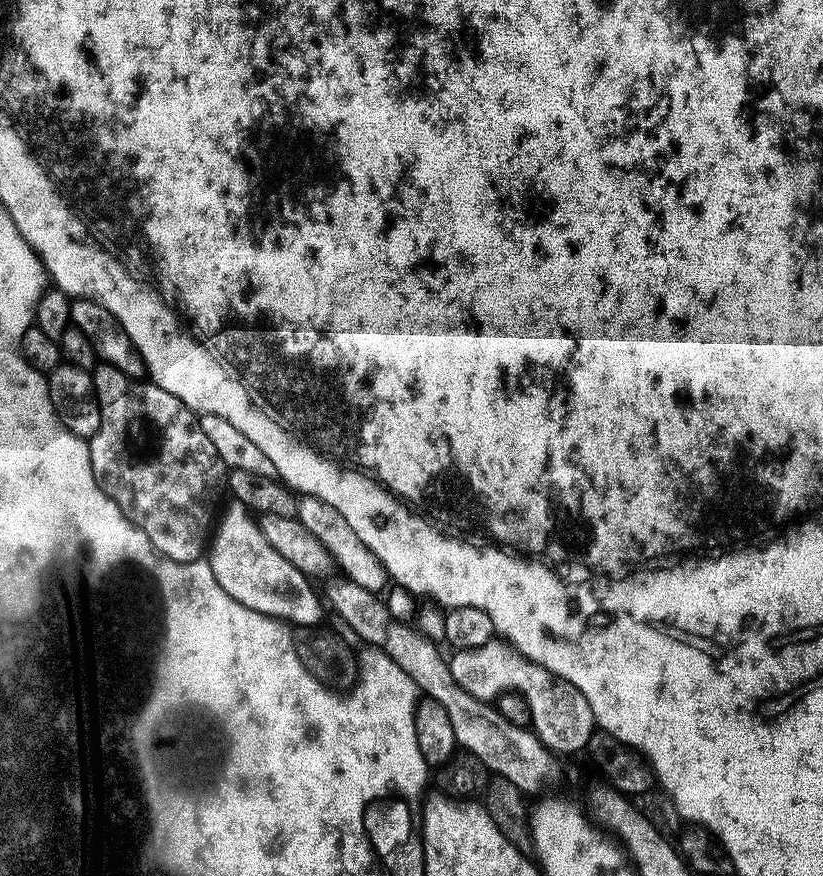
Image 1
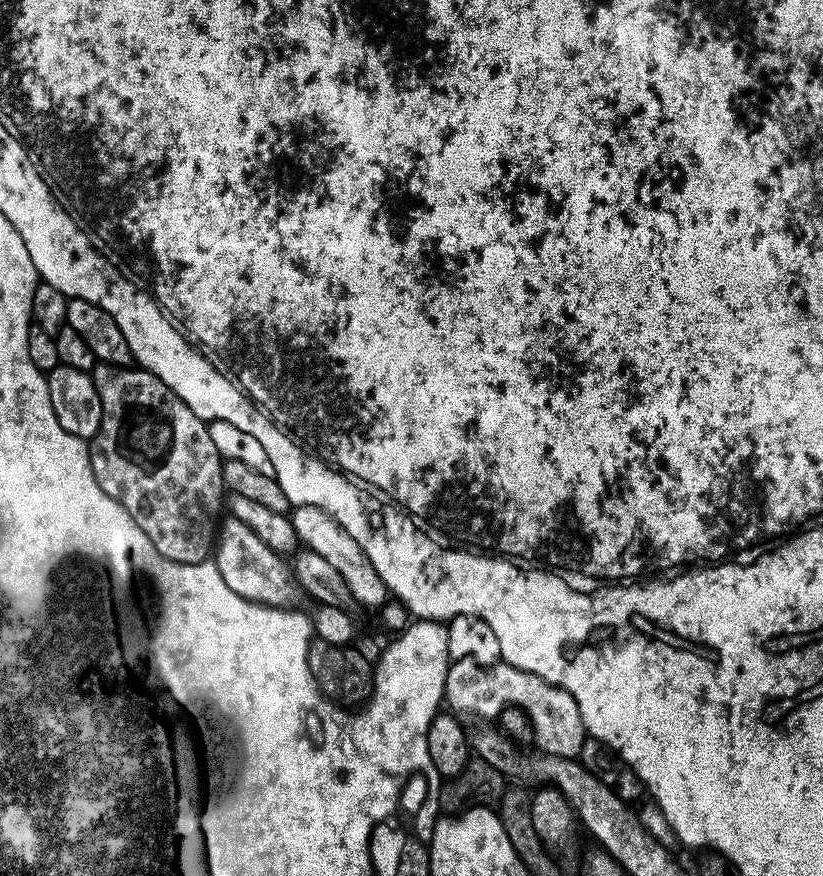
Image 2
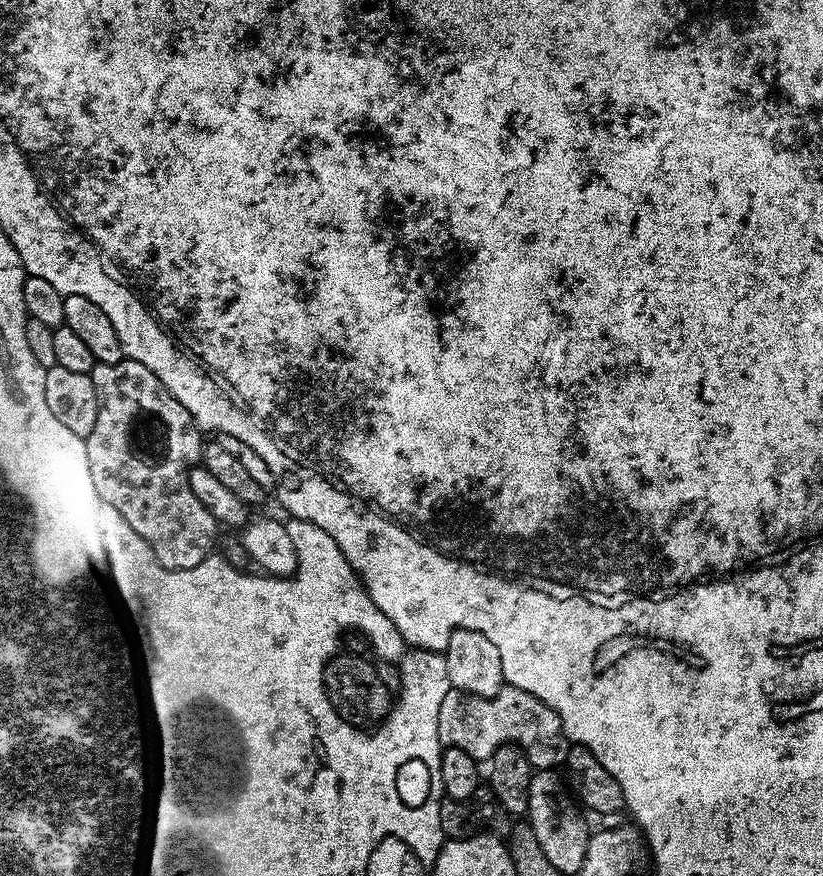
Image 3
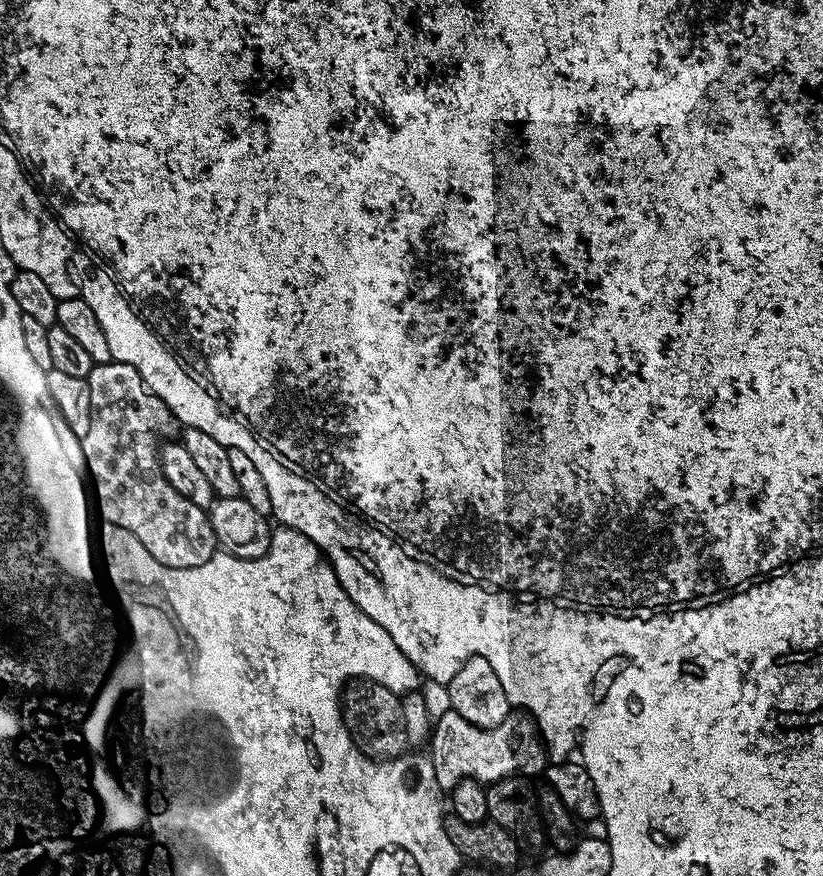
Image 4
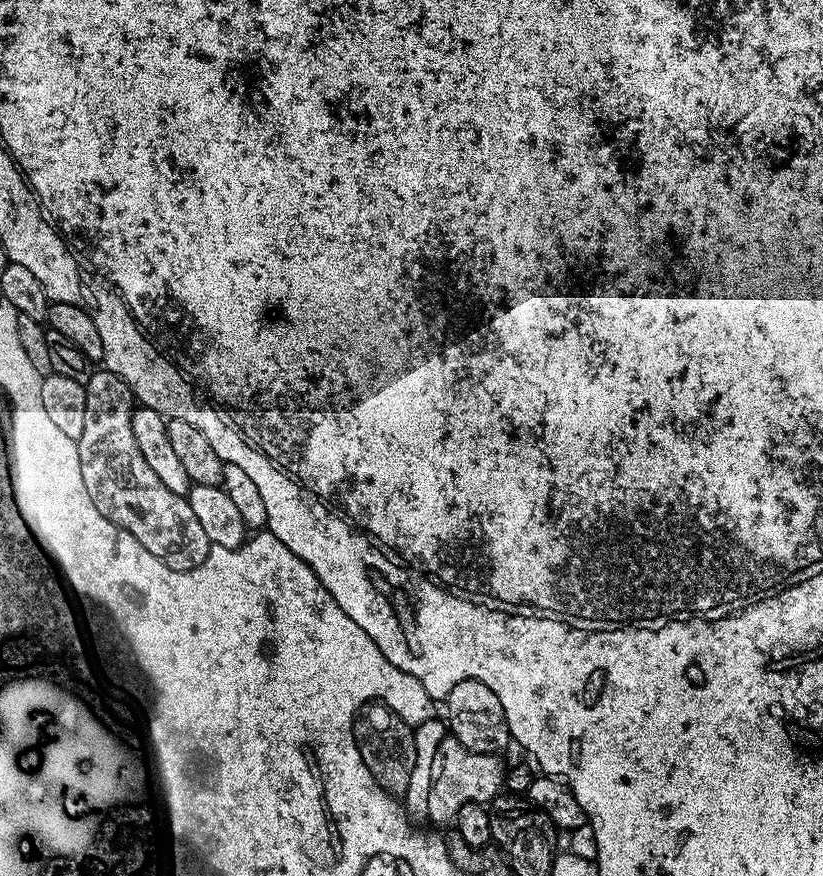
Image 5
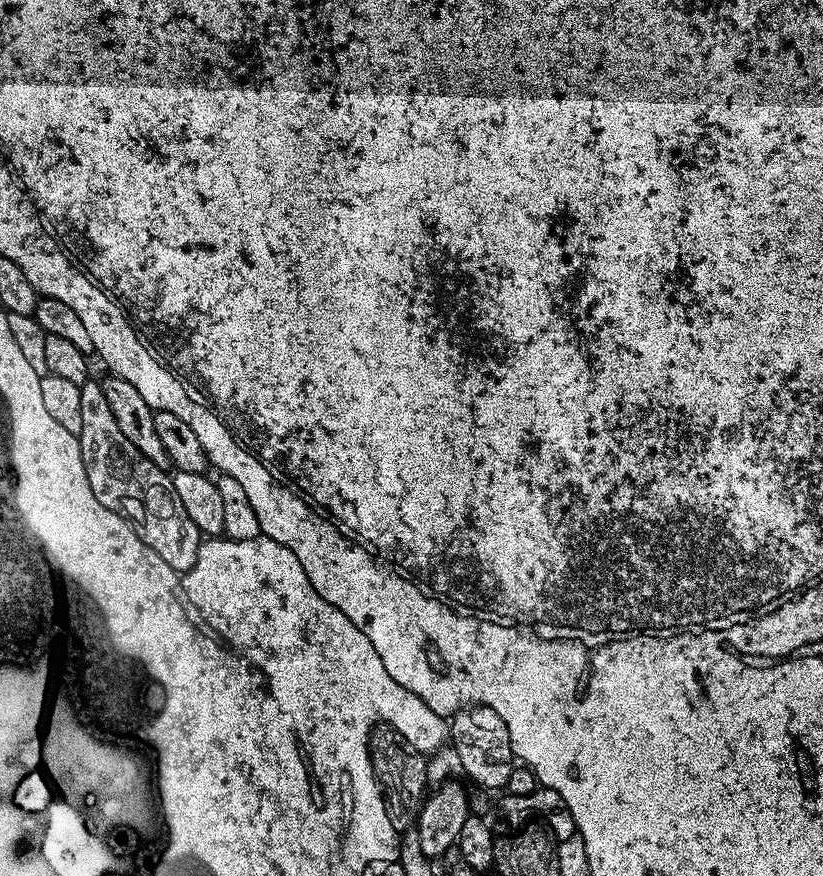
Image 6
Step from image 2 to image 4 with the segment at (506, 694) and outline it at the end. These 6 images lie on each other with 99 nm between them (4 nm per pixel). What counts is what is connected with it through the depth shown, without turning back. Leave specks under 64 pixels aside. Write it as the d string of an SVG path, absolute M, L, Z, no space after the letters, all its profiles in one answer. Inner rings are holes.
M445 710L440 717L435 717L431 725L431 746L430 757L437 776L437 786L441 790L450 790L463 779L477 780L479 784L487 786L517 774L533 778L540 771L540 775L545 771L550 760L536 721L527 714L510 714L498 726L479 728L466 722L462 714Z

